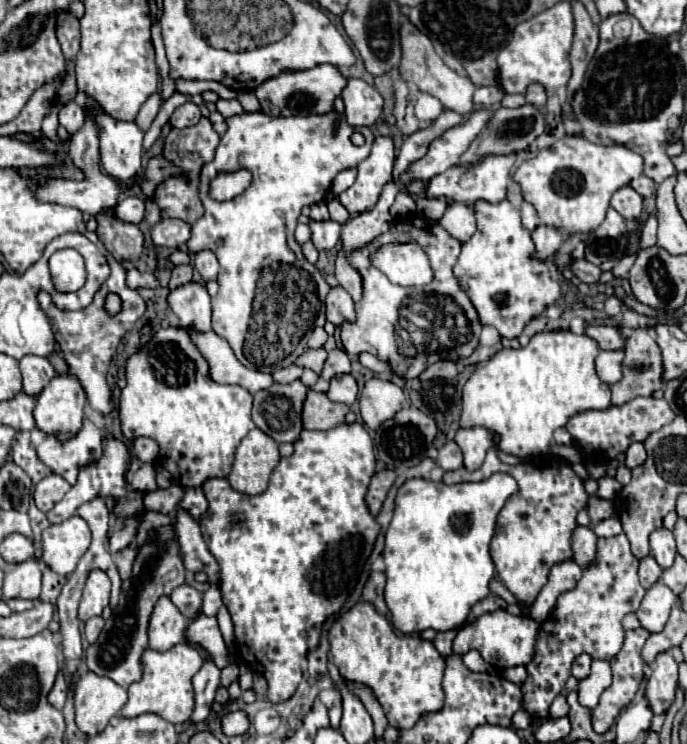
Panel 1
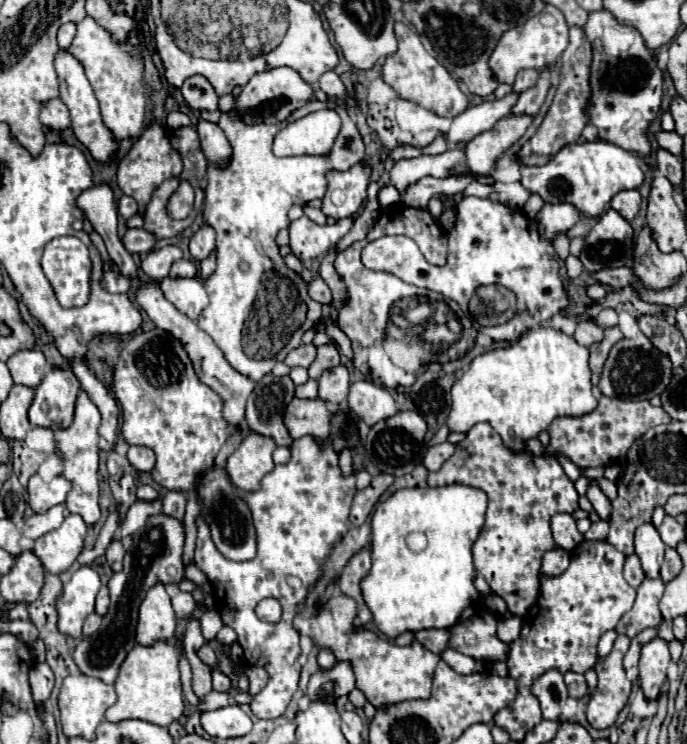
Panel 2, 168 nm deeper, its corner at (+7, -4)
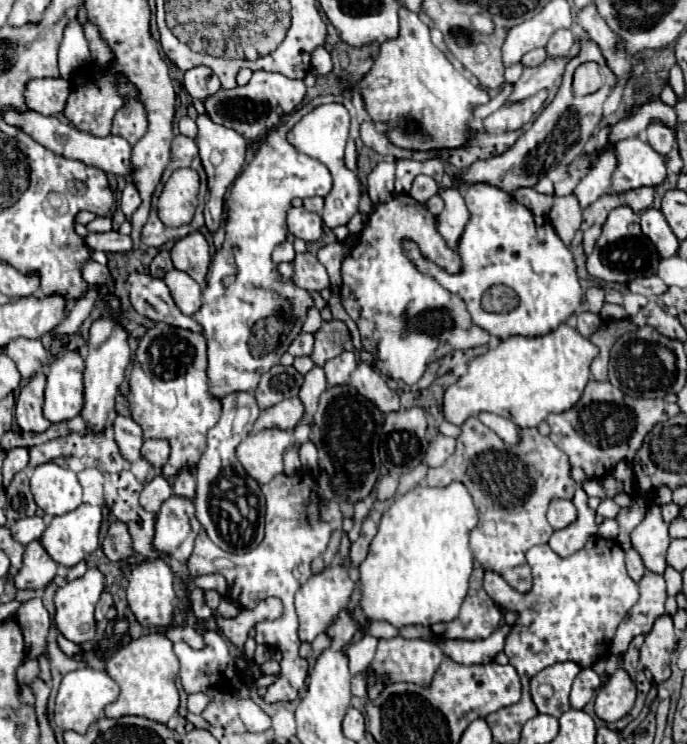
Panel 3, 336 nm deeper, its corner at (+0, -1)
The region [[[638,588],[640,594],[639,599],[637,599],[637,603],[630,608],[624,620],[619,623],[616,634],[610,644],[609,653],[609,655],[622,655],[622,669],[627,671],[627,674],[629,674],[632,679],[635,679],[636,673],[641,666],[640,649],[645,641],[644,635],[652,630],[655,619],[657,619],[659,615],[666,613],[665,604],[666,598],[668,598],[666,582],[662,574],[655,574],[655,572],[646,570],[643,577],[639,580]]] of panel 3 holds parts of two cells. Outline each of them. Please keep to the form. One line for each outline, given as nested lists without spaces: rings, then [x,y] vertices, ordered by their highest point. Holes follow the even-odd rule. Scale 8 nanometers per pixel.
[[[646,570],[639,580],[639,599],[627,616],[619,623],[610,644],[609,655],[622,655],[635,636],[646,635],[652,630],[655,619],[666,613],[668,598],[664,575]]]
[[[644,635],[635,636],[629,646],[627,647],[627,651],[622,654],[623,666],[622,669],[627,671],[630,678],[635,679],[636,673],[638,672],[640,663],[640,649],[641,645],[645,641]]]

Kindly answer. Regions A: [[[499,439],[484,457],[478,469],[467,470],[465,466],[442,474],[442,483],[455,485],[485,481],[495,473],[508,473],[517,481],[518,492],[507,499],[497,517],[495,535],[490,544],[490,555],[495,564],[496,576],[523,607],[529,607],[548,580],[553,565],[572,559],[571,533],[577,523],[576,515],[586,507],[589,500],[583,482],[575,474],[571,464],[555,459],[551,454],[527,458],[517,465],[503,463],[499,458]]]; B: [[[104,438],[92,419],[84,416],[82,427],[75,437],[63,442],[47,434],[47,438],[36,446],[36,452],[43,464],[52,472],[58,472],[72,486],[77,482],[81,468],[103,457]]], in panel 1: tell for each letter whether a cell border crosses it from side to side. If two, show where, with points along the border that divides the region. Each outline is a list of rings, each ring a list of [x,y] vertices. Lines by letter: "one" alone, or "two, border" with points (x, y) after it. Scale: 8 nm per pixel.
A: one
B: one

